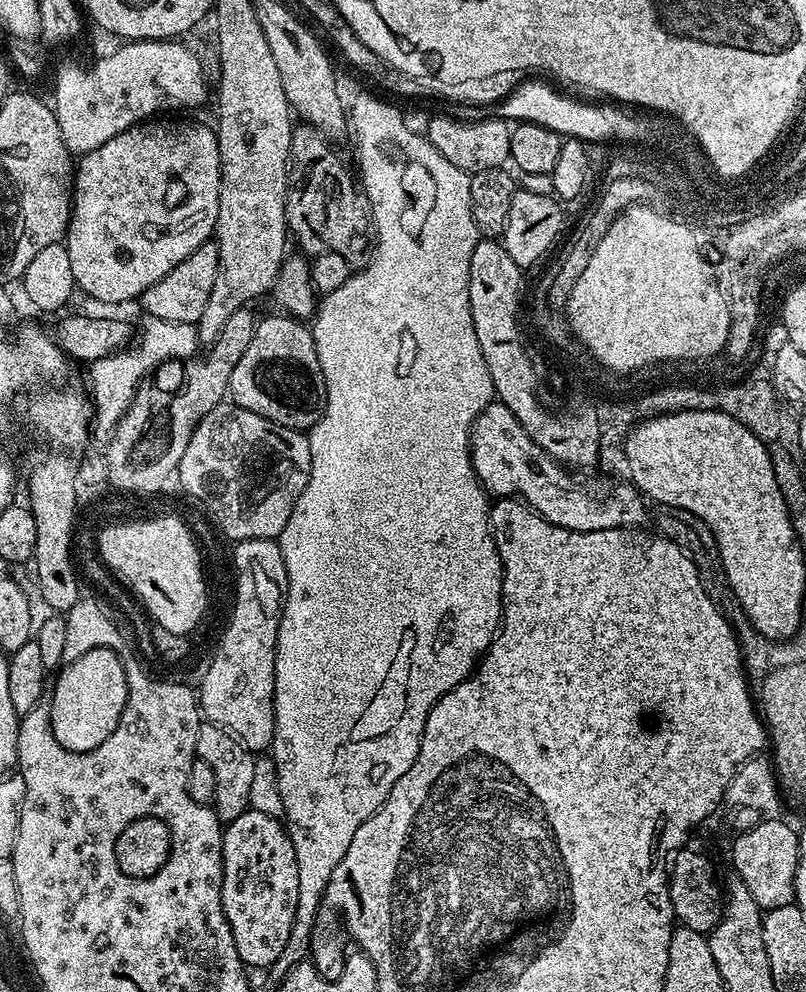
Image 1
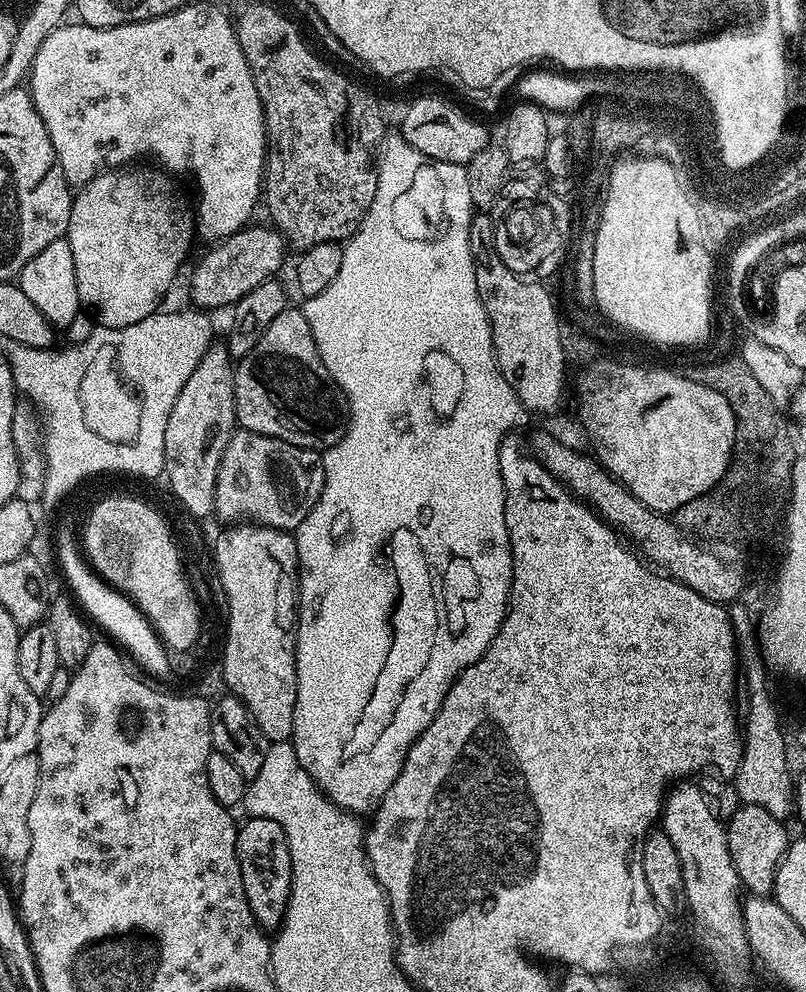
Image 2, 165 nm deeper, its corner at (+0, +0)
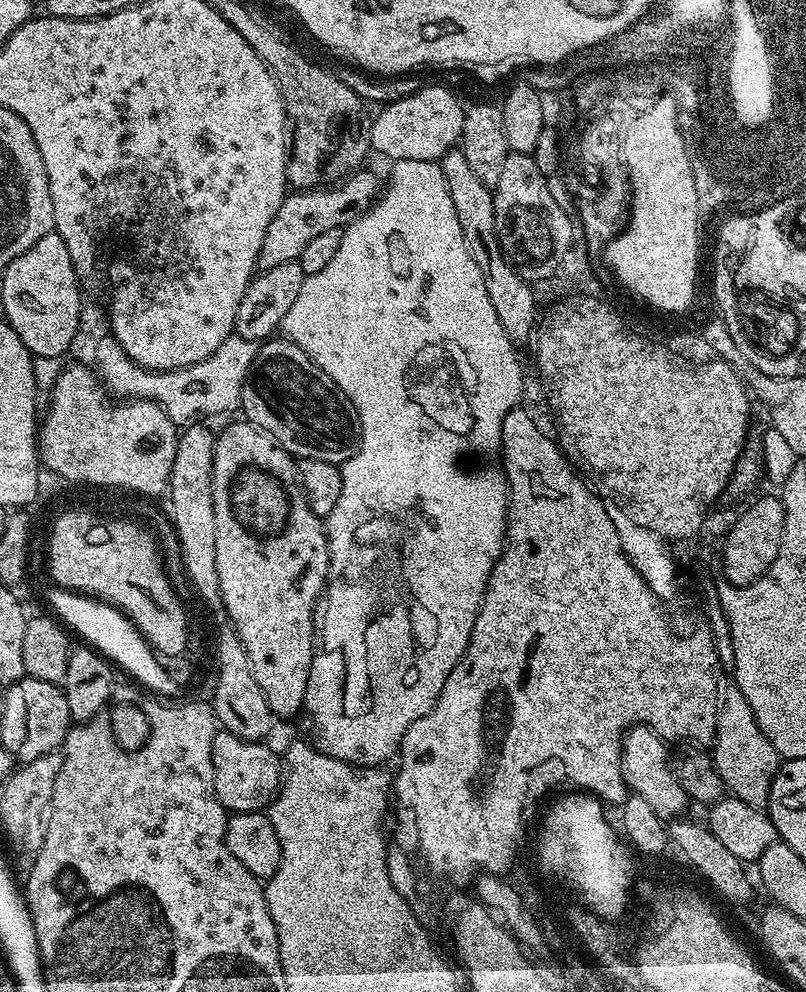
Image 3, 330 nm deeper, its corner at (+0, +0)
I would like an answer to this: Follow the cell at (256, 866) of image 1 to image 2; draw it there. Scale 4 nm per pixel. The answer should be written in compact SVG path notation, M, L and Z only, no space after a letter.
M253 816L245 821L236 833L242 890L246 890L246 902L257 924L265 930L276 930L284 923L284 916L288 913L288 895L292 889L292 863L286 834L282 834L282 826L270 818Z

